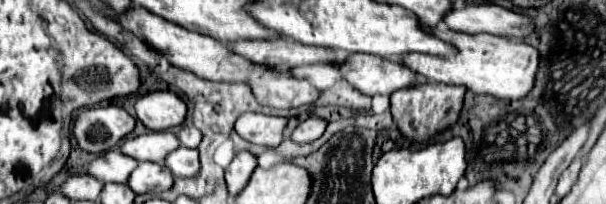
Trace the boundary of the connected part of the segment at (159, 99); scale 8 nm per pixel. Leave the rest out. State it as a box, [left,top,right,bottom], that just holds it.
[135,92,187,130]

